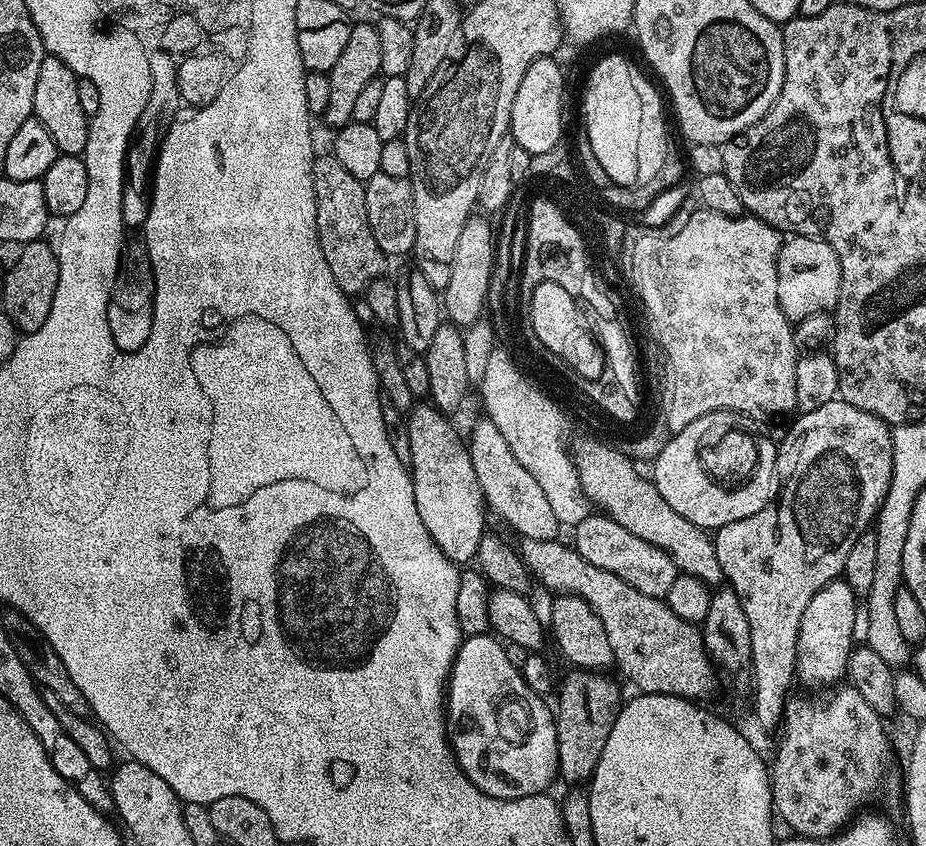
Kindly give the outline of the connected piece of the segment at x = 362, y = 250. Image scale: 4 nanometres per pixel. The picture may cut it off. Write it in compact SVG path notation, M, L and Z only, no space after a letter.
M325 154L317 155L312 162L312 181L314 182L314 194L316 195L316 225L318 226L318 238L322 246L322 254L326 254L326 263L330 265L330 274L334 274L334 282L343 292L360 294L363 288L368 288L384 272L384 267L390 264L389 257L374 239L374 230L370 230L370 218L366 218L366 194L364 193L364 181L354 178L349 174L342 162L338 162L335 156Z

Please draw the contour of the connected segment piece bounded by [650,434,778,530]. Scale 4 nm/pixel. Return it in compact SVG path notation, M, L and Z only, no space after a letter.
M676 434L668 439L662 454L658 454L655 460L651 461L650 479L656 485L658 494L662 494L662 498L666 498L667 504L673 510L678 510L678 514L682 514L682 518L694 522L694 526L699 528L715 530L726 526L727 523L738 522L740 519L748 518L763 510L760 506L760 500L764 500L764 496L760 496L760 492L765 492L767 488L773 487L777 451L778 448L775 443L771 444L770 439L762 438L760 469L755 479L746 488L740 489L740 492L725 493L713 487L701 475L699 458L697 454L694 454L688 437L683 434Z

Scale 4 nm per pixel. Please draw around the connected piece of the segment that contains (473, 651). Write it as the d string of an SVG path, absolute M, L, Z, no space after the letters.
M495 635L468 636L461 643L446 681L446 723L458 766L478 790L494 798L517 800L547 793L548 787L557 783L558 738L554 712L548 709L548 703L526 686L520 670L506 658L504 644Z

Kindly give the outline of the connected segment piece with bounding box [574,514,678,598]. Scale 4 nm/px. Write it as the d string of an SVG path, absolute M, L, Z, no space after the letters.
M589 514L585 520L574 525L574 532L574 547L578 554L582 554L582 558L586 558L586 562L618 574L618 578L622 578L622 582L630 582L634 590L664 598L670 586L674 586L678 569L670 554L658 546L650 546L650 542L642 542L642 538L634 538L630 530L618 526L618 522L611 520L608 515Z

